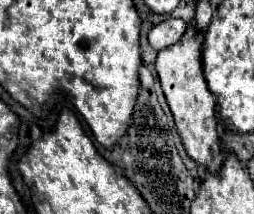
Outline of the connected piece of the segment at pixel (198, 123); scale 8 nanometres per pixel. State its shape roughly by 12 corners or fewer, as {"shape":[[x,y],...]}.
{"shape":[[190,22],[156,72],[188,154],[222,164],[204,32]]}

